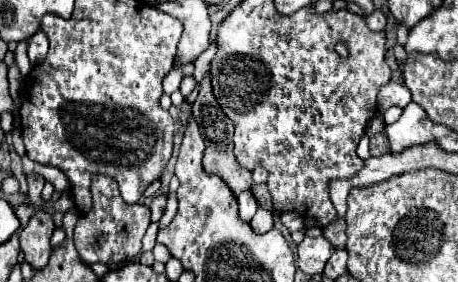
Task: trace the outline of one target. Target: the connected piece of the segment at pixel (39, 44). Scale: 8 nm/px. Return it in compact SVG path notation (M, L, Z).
M39 30L35 36L29 38L29 60L33 66L45 60L47 50L49 50L49 38L43 34L43 30Z

